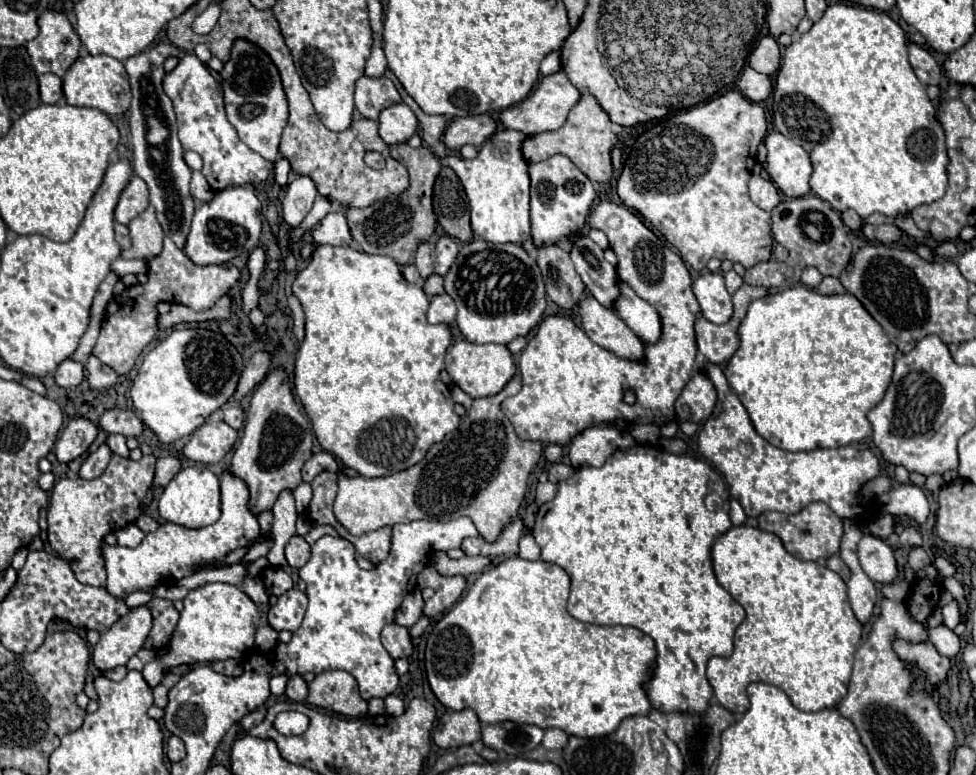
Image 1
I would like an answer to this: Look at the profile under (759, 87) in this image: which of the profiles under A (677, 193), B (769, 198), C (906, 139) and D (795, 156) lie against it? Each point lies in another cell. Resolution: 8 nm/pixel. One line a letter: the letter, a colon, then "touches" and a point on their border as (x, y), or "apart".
A: touches (749, 99)
B: apart
C: touches (772, 89)
D: apart

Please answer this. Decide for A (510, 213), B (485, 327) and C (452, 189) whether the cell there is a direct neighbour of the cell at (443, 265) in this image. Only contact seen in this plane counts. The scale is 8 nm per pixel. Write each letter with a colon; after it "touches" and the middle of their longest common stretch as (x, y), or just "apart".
A: apart
B: touches (453, 261)
C: touches (452, 237)

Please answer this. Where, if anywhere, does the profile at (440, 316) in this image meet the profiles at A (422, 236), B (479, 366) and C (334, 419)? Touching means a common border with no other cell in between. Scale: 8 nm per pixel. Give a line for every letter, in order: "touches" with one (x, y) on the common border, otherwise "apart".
A: apart
B: apart
C: touches (429, 321)

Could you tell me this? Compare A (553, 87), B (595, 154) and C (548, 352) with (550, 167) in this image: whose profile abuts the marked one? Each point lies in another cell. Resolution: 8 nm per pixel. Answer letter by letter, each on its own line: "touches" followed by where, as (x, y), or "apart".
A: apart
B: touches (571, 160)
C: touches (591, 209)

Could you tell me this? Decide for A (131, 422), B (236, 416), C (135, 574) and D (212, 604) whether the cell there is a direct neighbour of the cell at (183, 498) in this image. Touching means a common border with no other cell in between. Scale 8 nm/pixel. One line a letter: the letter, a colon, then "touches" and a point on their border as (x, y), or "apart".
A: apart
B: apart
C: touches (203, 526)
D: apart

